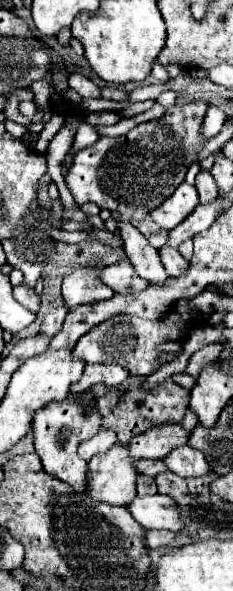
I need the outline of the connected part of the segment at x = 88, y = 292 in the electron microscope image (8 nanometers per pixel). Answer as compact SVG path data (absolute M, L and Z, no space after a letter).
M102 265L76 267L62 283L62 297L68 311L76 311L82 305L94 305L98 301L110 299L114 291L102 283Z

